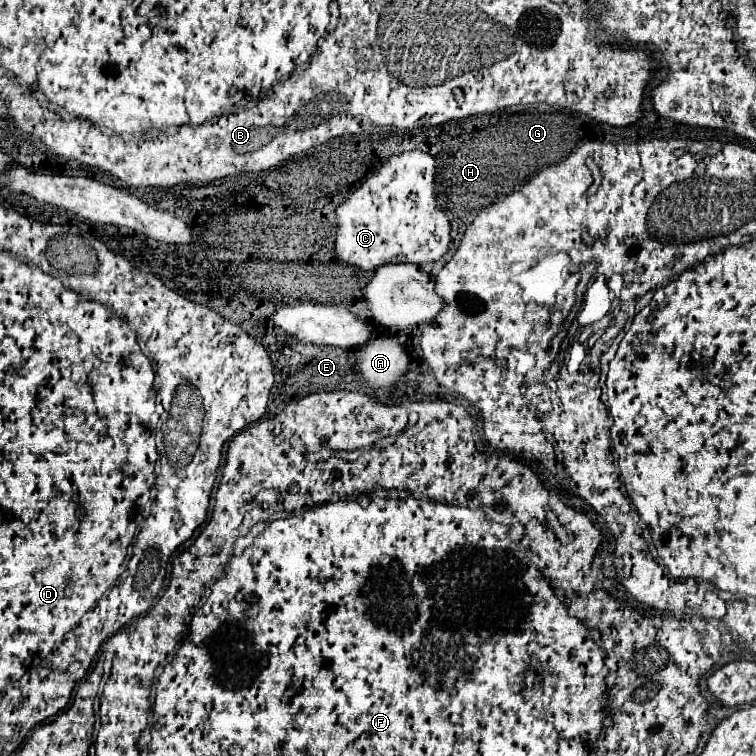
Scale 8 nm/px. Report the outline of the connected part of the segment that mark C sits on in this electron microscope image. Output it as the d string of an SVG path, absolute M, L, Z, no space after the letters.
M416 149L390 157L336 209L336 255L366 271L386 263L438 261L450 245L450 223L436 203L434 173L436 161L430 153Z

